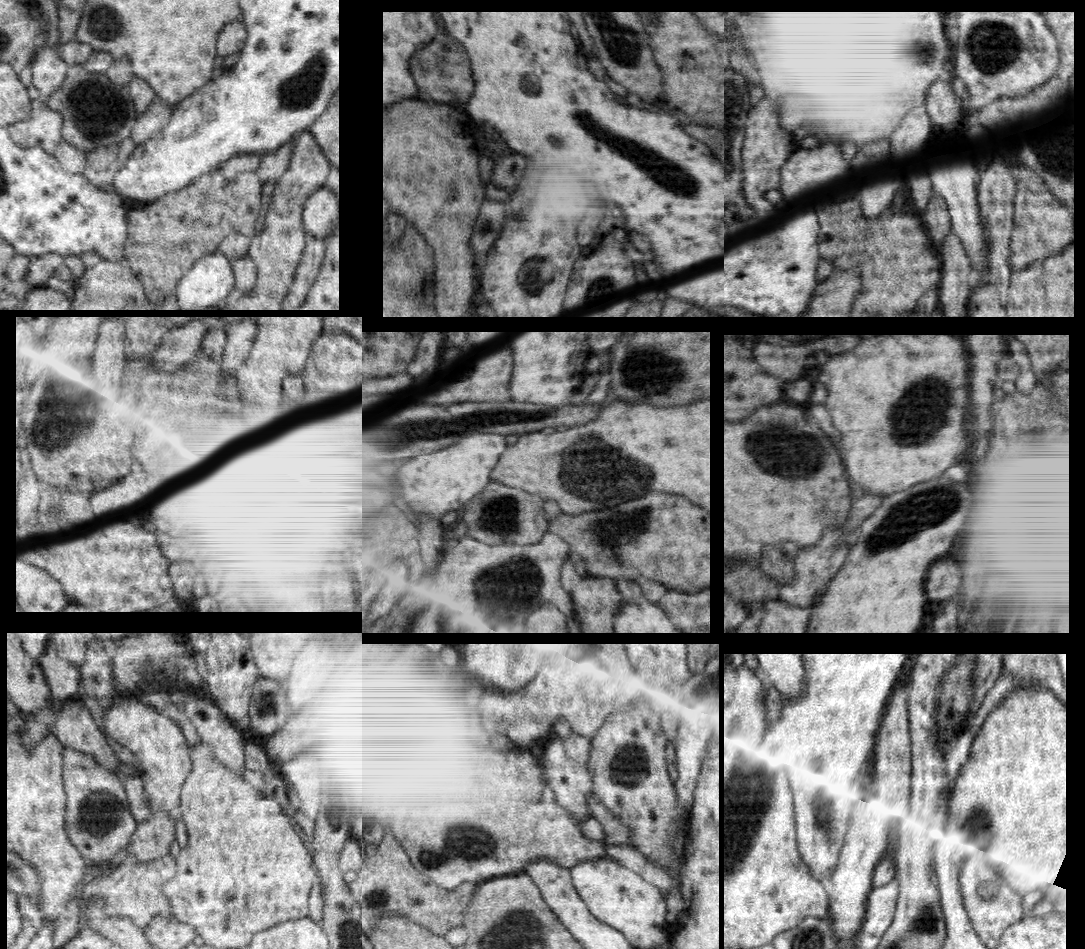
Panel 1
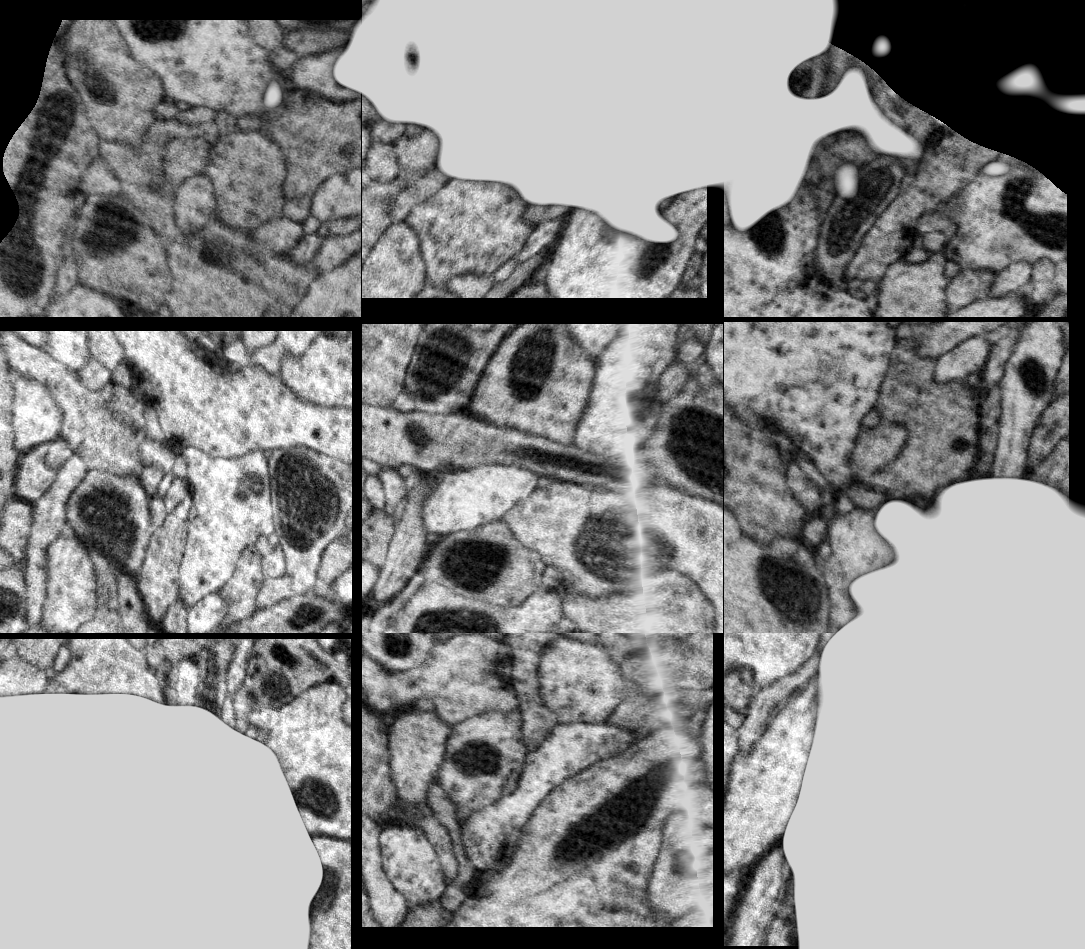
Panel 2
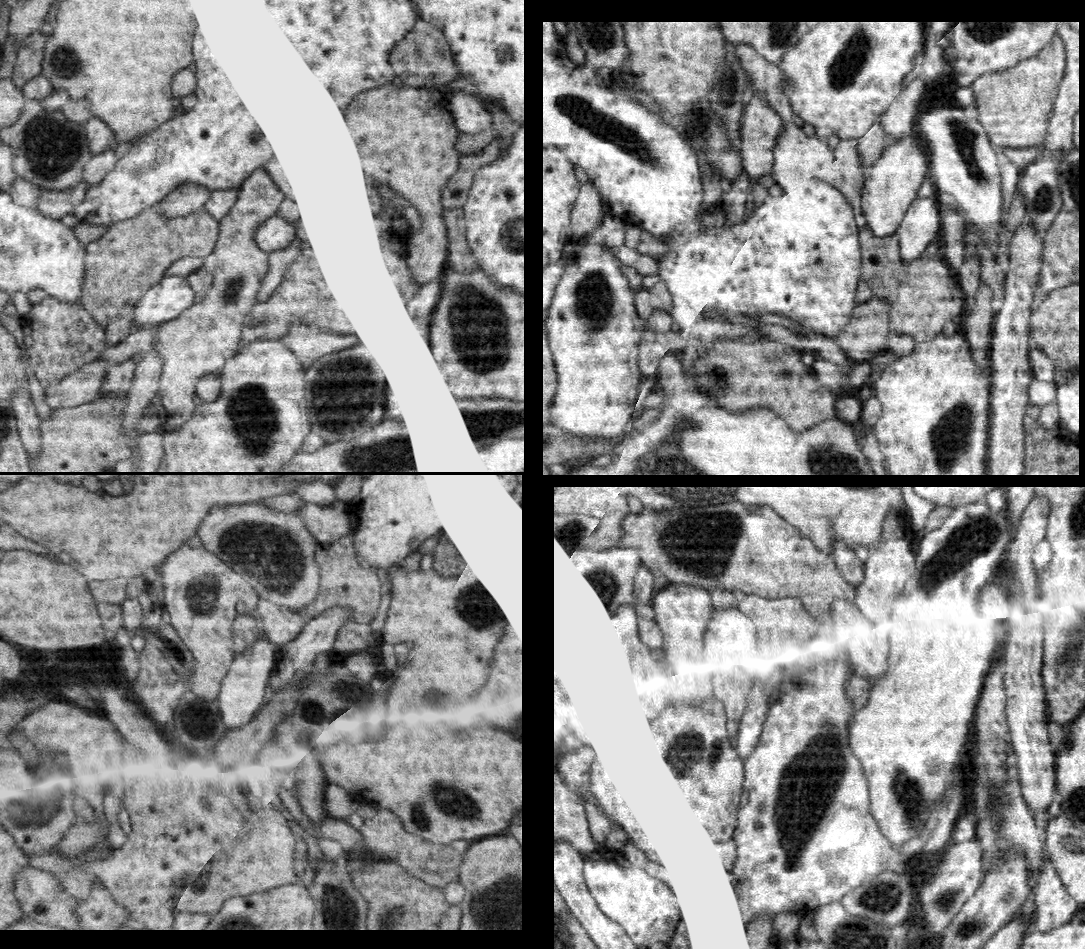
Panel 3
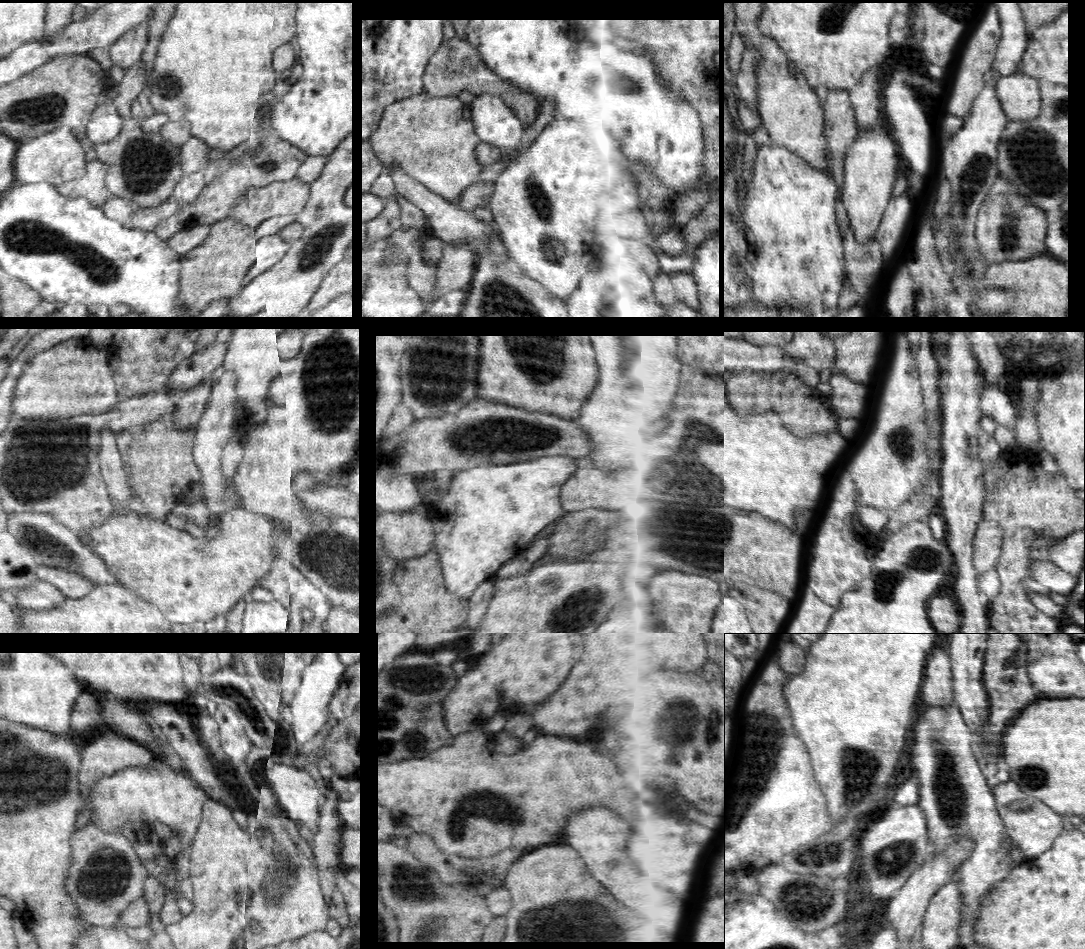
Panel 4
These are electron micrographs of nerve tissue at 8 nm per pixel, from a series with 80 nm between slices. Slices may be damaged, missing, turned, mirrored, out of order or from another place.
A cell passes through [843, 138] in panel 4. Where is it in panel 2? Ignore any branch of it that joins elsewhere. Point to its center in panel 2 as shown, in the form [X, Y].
[971, 285]

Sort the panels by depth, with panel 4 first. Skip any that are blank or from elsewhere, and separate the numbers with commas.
4, 3, 1, 2

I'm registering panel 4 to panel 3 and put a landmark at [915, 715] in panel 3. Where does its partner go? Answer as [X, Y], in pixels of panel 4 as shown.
[860, 691]

